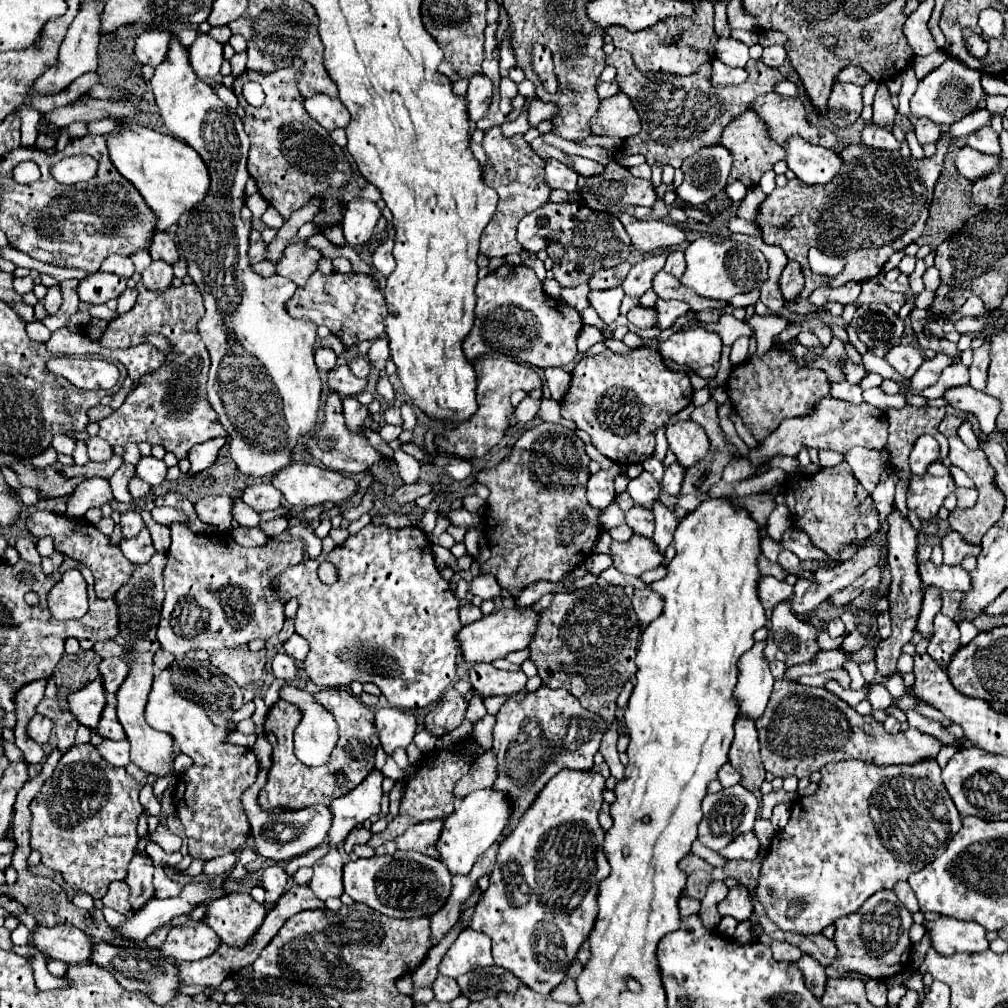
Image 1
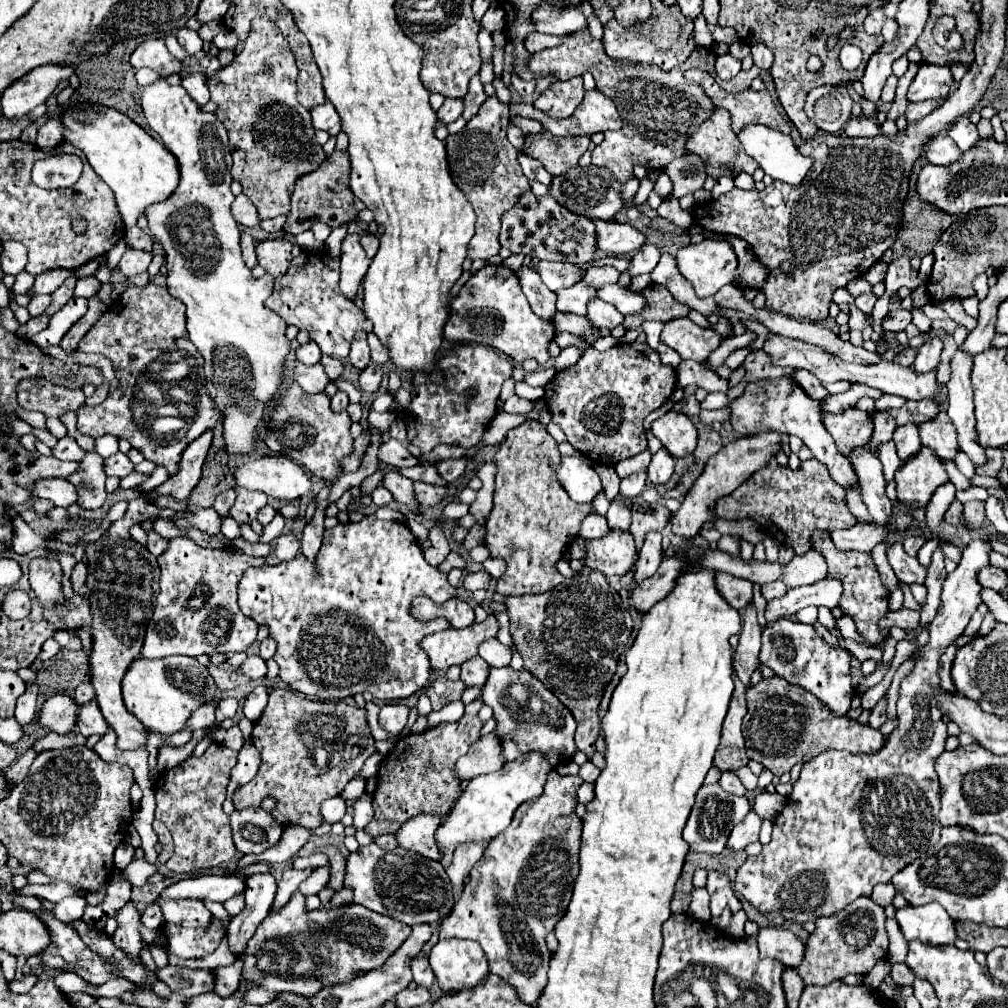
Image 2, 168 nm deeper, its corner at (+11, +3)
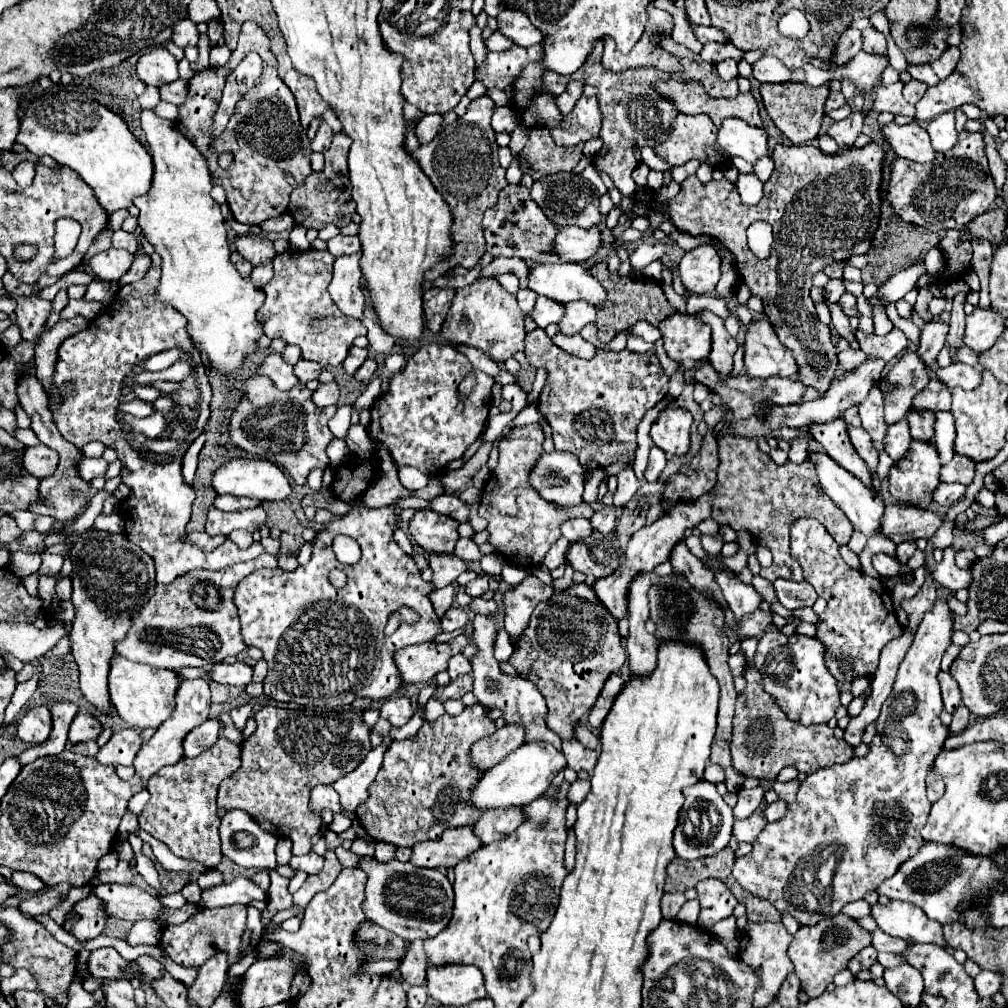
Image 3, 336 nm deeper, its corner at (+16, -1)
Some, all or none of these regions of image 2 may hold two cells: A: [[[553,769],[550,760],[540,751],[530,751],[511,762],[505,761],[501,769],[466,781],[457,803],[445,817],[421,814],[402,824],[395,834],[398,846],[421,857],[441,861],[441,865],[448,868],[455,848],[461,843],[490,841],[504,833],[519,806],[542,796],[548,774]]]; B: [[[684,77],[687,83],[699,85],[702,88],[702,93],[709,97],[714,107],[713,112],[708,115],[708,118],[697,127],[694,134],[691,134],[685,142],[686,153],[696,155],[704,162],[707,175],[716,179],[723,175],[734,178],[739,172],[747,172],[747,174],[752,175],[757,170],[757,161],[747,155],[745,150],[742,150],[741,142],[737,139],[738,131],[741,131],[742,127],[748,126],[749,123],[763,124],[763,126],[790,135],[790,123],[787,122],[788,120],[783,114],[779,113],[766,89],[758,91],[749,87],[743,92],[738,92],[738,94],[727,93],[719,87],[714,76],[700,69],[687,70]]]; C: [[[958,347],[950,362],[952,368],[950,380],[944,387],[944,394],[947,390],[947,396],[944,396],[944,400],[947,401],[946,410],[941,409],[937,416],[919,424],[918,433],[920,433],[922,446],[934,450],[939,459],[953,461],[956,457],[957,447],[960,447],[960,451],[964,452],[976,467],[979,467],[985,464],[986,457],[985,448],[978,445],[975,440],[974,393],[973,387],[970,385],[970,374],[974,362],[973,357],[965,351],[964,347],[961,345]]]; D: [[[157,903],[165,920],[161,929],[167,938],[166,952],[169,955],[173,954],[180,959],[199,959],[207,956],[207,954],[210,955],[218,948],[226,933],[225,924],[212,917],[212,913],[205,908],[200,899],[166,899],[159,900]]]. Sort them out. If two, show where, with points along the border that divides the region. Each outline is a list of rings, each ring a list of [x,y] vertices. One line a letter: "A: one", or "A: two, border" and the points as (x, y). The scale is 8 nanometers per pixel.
A: two, border (443, 817), (435, 832), (435, 840), (442, 854), (441, 860)
B: two, border (714, 107), (723, 108), (728, 113), (729, 125), (736, 133)
C: two, border (946, 410), (946, 414), (956, 429), (958, 446)
D: two, border (212, 917), (208, 924), (203, 927), (185, 927), (168, 921), (165, 923)

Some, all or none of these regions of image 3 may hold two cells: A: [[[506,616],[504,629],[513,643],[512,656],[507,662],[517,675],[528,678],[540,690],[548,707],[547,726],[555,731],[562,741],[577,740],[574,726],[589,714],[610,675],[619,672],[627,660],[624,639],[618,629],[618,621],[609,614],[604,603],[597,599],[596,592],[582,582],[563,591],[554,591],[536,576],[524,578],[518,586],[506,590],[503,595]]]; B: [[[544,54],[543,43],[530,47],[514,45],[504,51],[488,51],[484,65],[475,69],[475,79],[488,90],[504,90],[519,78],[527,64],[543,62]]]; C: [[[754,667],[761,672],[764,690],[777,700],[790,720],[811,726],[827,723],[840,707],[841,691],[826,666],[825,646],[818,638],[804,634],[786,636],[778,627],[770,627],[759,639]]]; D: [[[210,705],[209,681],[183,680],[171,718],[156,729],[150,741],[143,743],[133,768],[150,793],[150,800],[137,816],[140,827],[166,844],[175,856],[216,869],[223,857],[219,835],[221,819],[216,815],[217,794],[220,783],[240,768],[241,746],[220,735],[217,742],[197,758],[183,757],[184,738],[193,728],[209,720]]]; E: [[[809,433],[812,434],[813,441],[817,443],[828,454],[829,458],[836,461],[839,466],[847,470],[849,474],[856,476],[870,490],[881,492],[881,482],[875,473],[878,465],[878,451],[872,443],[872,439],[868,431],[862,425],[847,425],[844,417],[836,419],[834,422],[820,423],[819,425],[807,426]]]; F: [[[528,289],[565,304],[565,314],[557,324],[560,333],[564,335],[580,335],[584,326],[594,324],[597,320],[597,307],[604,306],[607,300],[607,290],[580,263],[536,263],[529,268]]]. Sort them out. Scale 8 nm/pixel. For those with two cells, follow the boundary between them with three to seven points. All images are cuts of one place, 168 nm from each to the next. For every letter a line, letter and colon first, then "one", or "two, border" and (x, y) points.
A: two, border (555, 593), (540, 601), (533, 608), (522, 635), (513, 643)
B: one
C: one
D: two, border (182, 757), (175, 763), (164, 765), (146, 783)
E: two, border (847, 425), (846, 431), (849, 441), (859, 457), (867, 465), (874, 489)
F: two, border (565, 305), (573, 300), (583, 300), (596, 307)

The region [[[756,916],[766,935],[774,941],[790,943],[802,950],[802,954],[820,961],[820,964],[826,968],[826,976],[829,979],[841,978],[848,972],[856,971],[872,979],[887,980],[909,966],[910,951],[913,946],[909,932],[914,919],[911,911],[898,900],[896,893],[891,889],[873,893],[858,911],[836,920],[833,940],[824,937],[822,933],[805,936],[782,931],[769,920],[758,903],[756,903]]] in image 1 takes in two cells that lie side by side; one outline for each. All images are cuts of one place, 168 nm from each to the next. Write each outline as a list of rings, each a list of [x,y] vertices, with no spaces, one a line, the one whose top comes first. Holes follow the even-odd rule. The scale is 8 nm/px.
[[[884,889],[873,893],[858,911],[836,920],[833,940],[839,954],[832,965],[826,968],[826,976],[836,979],[856,971],[872,979],[887,980],[898,975],[909,966],[913,946],[909,932],[913,924],[911,911],[898,900],[893,890]]]
[[[756,903],[756,916],[759,919],[759,924],[763,932],[769,935],[774,941],[794,945],[802,950],[802,954],[814,957],[817,961],[820,961],[820,964],[825,968],[828,968],[837,959],[839,949],[836,947],[836,942],[828,939],[828,937],[824,937],[822,933],[805,936],[782,931],[769,920],[758,903]]]

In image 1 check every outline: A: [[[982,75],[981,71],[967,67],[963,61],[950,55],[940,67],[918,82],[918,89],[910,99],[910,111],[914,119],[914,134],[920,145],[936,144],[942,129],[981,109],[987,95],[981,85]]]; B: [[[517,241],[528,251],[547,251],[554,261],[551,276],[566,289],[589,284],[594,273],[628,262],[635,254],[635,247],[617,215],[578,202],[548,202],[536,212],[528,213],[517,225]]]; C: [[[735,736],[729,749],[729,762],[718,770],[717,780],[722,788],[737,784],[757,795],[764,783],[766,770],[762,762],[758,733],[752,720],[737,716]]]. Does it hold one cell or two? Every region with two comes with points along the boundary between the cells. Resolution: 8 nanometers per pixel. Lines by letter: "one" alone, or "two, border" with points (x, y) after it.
A: two, border (914, 119), (924, 117), (942, 128)
B: one
C: two, border (728, 762), (740, 775), (739, 783)

